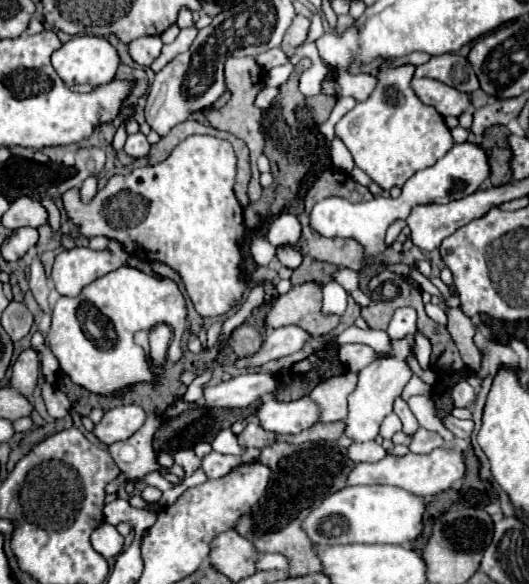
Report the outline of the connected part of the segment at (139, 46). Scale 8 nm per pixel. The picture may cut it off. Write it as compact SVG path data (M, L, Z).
M142 36L128 44L130 58L140 66L150 66L162 50L162 40L158 36Z

